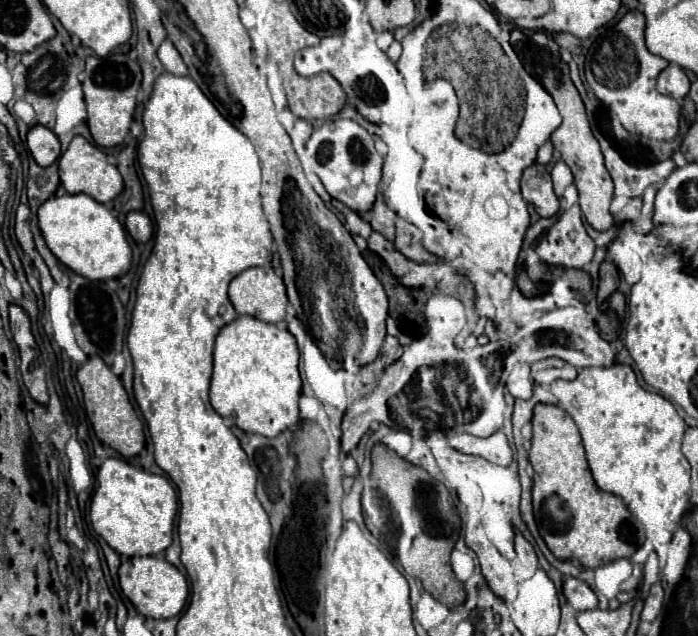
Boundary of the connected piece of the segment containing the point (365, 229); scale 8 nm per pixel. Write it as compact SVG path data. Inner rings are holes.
M332 201L344 215L346 215L346 229L352 233L352 235L360 235L360 237L364 237L364 239L368 239L370 237L370 225L366 225L354 211L350 211L346 205L342 205L342 203L336 203L336 201Z

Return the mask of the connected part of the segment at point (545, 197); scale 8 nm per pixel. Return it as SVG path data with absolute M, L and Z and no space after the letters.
M532 163L522 175L522 197L540 217L552 217L558 211L558 197L552 191L552 181L544 165Z

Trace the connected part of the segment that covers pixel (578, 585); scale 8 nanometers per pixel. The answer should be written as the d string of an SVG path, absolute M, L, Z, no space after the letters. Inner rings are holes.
M564 577L562 595L566 597L566 603L576 611L594 609L598 603L592 589L582 579L576 579L576 577Z

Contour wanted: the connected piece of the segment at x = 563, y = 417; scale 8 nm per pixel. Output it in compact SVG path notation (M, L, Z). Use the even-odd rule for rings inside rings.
M536 405L534 415L532 415L532 459L530 465L534 469L532 477L532 505L534 505L534 517L538 523L538 531L542 539L546 541L548 549L552 555L560 561L566 559L576 559L580 565L586 569L596 569L600 565L606 565L610 561L630 557L636 549L642 547L644 543L644 529L636 517L632 517L632 511L616 497L614 493L604 493L602 489L596 487L592 473L588 469L586 457L584 457L584 447L580 439L580 431L576 429L576 423L564 409L558 405Z

